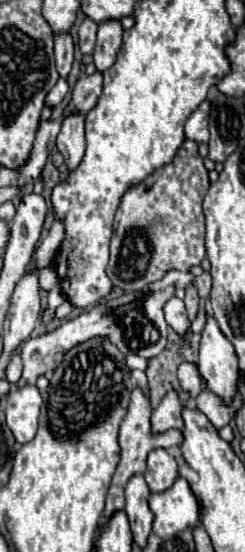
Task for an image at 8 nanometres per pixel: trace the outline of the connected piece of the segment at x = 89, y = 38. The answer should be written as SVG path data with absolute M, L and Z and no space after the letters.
M85 19L79 27L79 49L81 53L93 53L95 47L95 37L97 37L97 23L93 19Z

